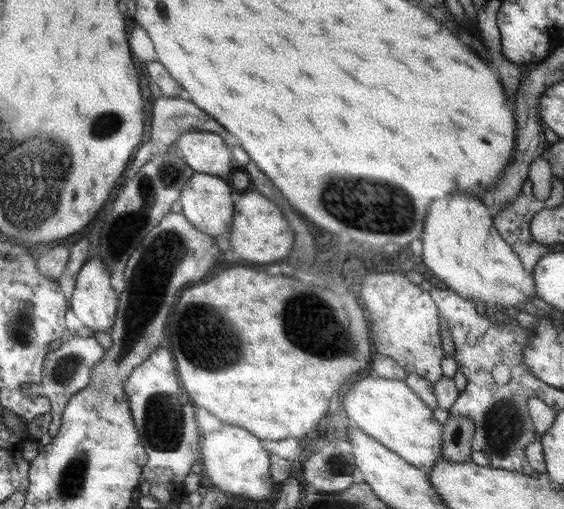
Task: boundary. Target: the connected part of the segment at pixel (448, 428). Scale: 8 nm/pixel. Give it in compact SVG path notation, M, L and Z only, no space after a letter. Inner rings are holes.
M448 416L442 424L442 458L448 462L470 462L472 460L472 438L474 424L470 418Z

